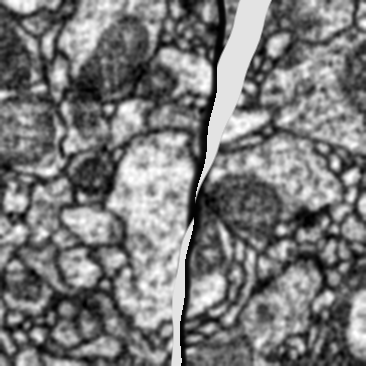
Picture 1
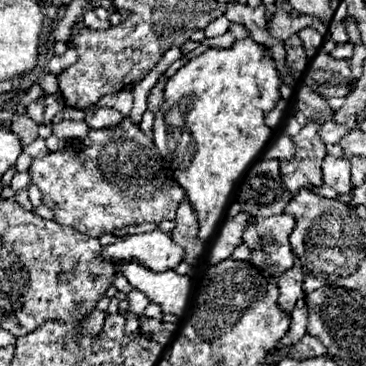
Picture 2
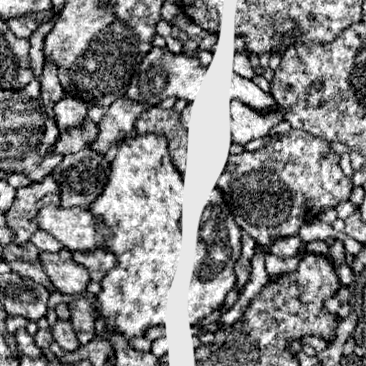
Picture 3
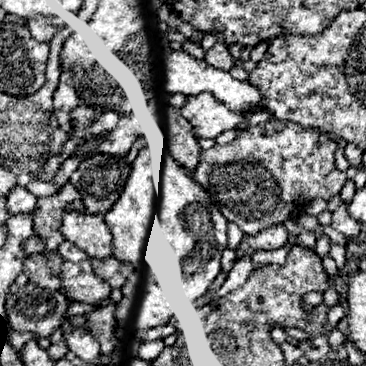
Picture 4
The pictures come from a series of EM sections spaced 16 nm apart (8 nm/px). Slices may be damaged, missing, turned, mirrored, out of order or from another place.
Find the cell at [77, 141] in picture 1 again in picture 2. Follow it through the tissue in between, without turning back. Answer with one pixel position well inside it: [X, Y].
[267, 237]

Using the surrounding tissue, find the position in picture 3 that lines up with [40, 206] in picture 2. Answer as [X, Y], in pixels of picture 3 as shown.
[340, 152]

